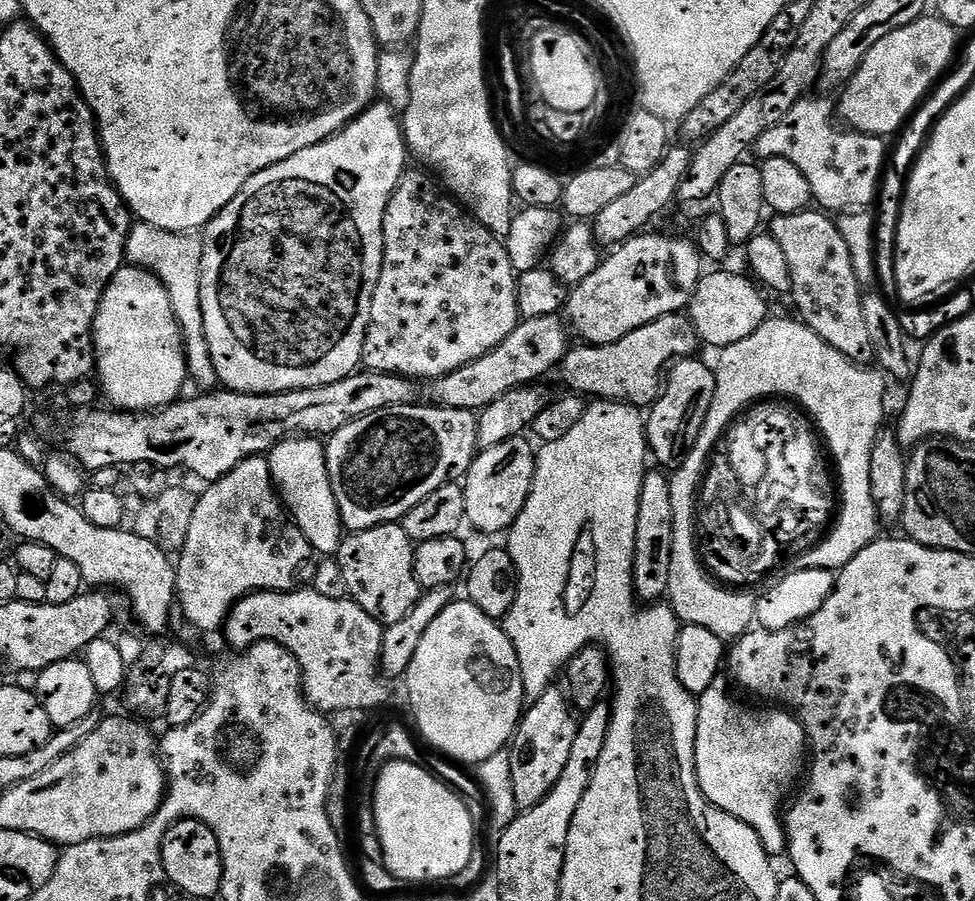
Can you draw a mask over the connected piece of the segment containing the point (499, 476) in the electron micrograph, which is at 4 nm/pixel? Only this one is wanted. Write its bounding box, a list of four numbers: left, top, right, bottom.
[462,436,536,534]

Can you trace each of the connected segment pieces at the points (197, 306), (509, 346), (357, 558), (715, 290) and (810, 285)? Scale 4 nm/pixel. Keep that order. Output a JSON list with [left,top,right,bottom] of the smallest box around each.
[[124,223,220,393],[430,316,570,410],[334,522,422,626],[690,272,769,350],[770,210,874,366]]

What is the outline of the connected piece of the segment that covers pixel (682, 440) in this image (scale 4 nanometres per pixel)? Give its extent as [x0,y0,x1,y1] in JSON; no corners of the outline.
[646,358,716,470]

